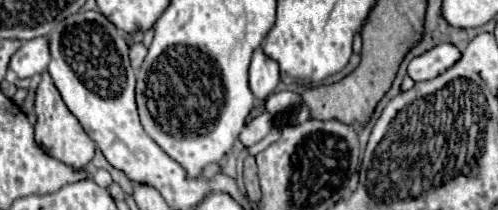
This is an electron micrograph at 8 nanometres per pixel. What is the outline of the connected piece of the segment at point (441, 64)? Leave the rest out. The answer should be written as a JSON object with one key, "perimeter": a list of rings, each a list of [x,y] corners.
{"perimeter":[[[439,44],[435,48],[427,50],[425,54],[415,56],[407,66],[407,74],[415,82],[431,80],[431,78],[439,76],[441,72],[445,72],[447,68],[451,68],[451,64],[455,64],[455,60],[459,60],[459,56],[461,56],[461,52],[453,44]]]}

